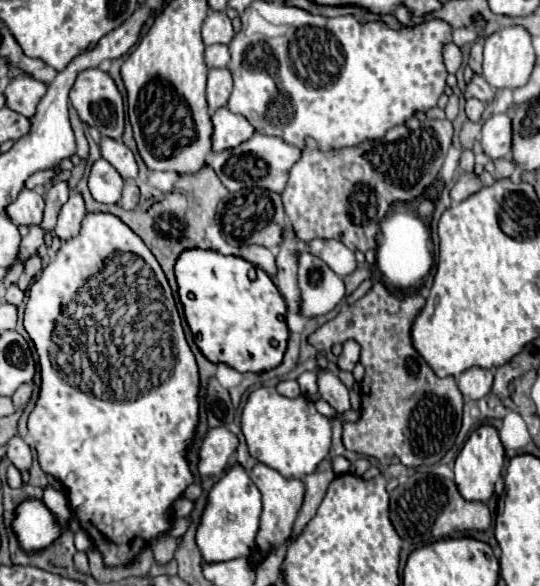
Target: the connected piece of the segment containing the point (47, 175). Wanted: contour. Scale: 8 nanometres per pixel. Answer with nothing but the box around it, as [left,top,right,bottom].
[26,168,60,188]

